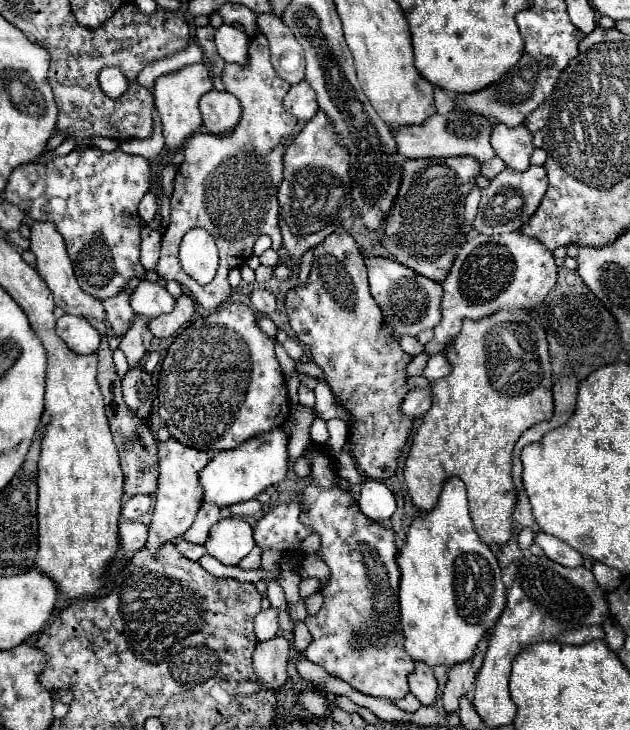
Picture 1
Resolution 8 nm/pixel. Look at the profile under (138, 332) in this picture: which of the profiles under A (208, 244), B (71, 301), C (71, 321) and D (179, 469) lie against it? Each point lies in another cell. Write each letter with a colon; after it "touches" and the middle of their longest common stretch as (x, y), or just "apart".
A: apart
B: apart
C: apart
D: apart

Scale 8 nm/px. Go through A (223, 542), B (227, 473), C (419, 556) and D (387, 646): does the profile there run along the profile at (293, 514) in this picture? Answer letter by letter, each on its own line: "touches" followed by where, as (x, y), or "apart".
A: touches (253, 535)
B: apart
C: apart
D: touches (301, 517)

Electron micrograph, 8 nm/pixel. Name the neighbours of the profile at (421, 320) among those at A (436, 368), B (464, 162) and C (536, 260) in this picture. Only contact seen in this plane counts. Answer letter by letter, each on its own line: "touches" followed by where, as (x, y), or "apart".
A: apart
B: touches (416, 271)
C: touches (440, 305)

